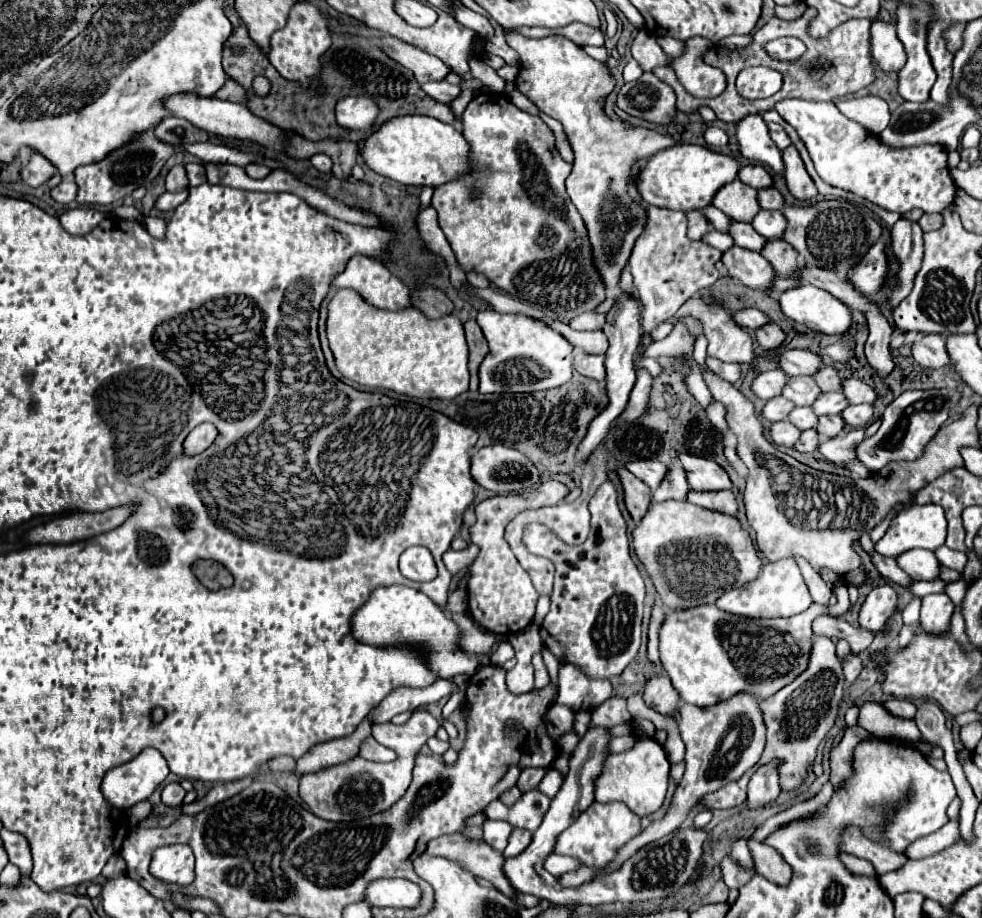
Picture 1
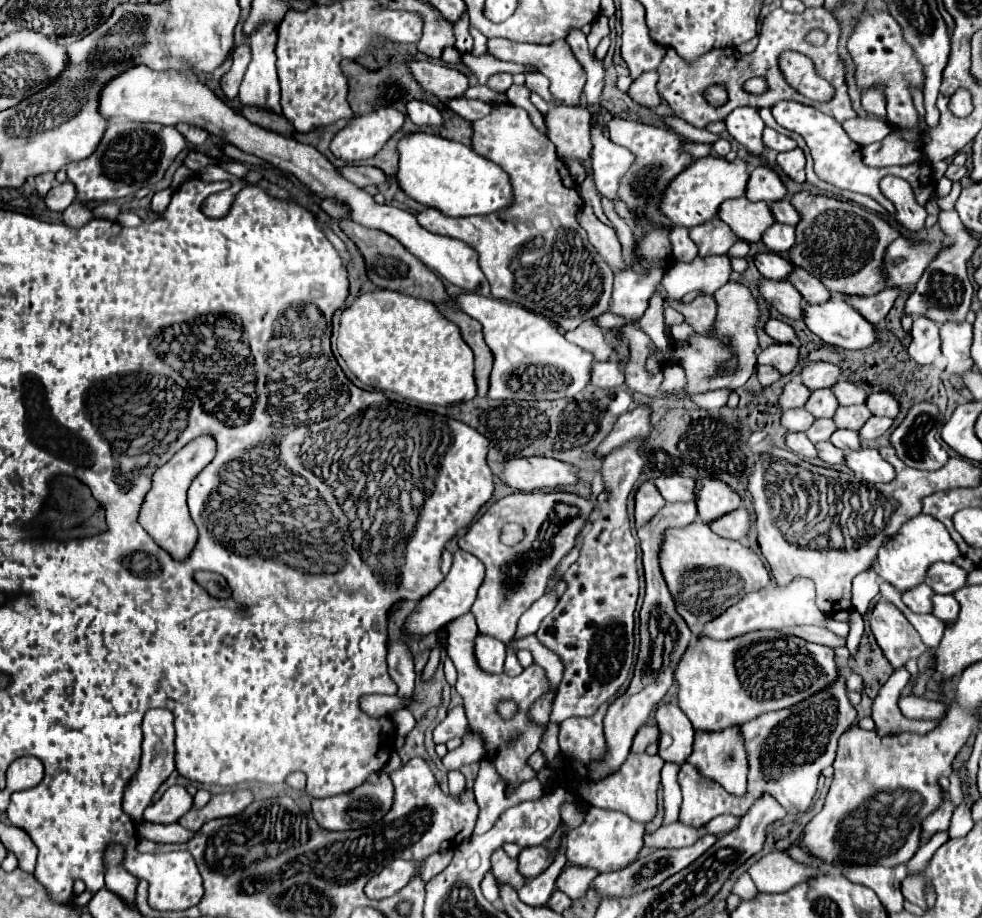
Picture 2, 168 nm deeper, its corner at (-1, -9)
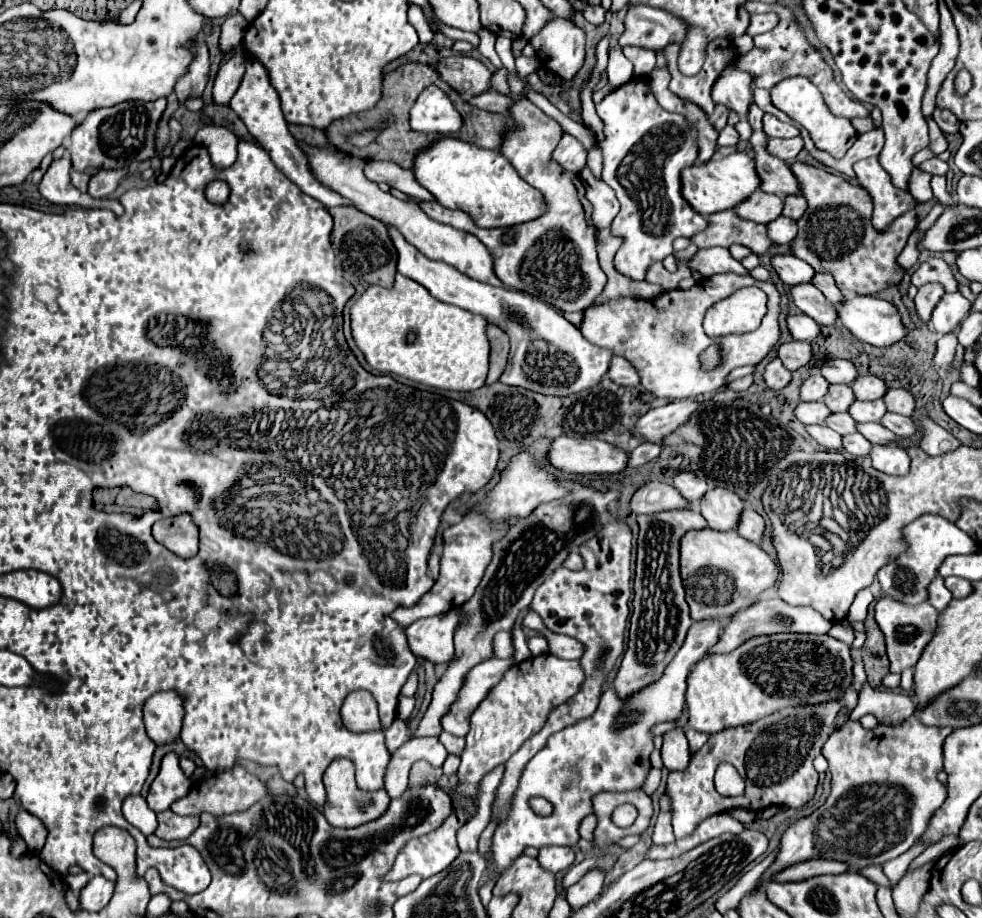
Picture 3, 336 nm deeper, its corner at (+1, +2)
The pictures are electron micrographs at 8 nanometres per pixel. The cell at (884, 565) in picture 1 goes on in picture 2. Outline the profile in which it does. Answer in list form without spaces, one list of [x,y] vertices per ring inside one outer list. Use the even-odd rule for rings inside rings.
[[[922,584],[922,586],[916,586],[914,590],[906,590],[906,594],[902,594],[902,602],[916,614],[928,614],[932,610],[930,596],[932,596],[932,590],[926,584]]]

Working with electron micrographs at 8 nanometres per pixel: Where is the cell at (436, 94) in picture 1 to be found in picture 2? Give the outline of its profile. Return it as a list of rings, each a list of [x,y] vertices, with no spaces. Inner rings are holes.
[[[450,98],[444,102],[448,110],[462,116],[468,122],[474,122],[478,118],[484,118],[490,112],[490,104],[482,100],[466,100],[466,98]]]

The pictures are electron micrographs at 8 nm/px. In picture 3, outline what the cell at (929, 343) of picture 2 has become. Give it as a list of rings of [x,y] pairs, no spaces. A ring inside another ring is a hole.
[[[926,283],[924,287],[918,289],[914,303],[916,303],[916,309],[918,309],[918,317],[922,321],[930,319],[930,313],[936,307],[936,303],[942,295],[944,295],[944,287],[940,287],[940,283]]]

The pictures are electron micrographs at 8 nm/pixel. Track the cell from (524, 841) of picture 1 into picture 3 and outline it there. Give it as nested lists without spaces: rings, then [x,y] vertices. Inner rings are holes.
[[[544,847],[540,849],[538,861],[546,871],[560,873],[574,863],[574,851],[568,847]]]

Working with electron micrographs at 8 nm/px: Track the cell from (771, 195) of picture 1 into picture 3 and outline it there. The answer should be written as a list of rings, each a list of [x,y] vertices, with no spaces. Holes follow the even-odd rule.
[[[790,195],[784,199],[784,215],[790,219],[800,219],[808,209],[808,201],[802,195]]]

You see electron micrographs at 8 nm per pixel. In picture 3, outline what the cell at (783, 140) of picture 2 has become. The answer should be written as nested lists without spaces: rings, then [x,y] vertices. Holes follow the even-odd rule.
[[[764,115],[764,133],[768,137],[796,137],[796,135],[800,135],[798,127],[782,123],[774,115]]]

